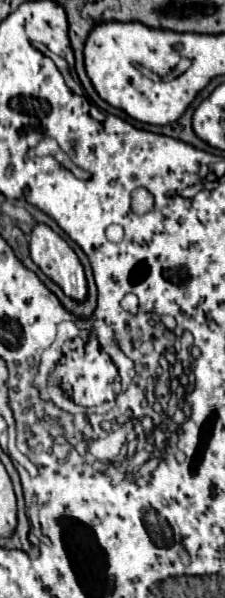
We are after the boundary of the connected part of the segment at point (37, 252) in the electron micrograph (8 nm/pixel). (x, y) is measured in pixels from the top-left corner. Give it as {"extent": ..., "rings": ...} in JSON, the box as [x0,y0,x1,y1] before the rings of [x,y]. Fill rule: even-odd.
{"extent":[30,223,88,303],"rings":[[[40,223],[30,235],[32,261],[48,275],[70,299],[82,303],[88,297],[84,267],[70,245],[48,225]]]}

